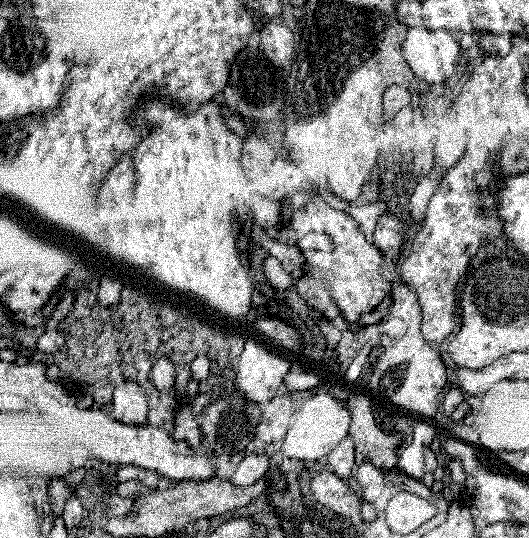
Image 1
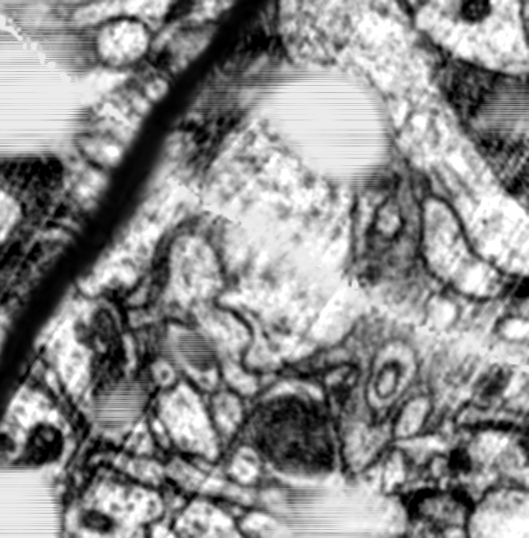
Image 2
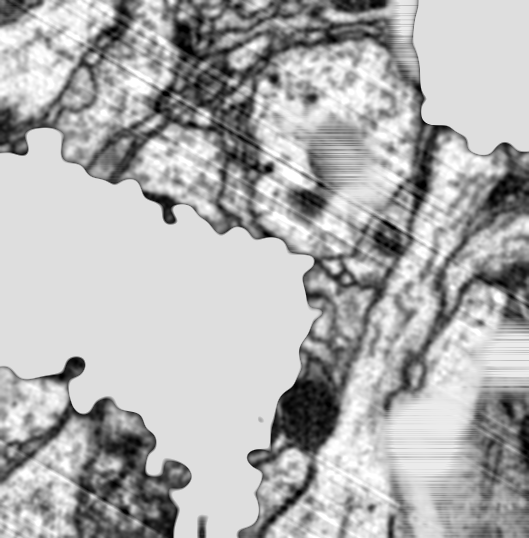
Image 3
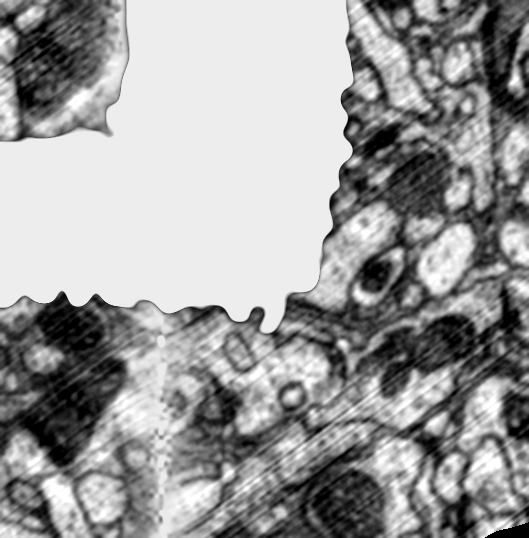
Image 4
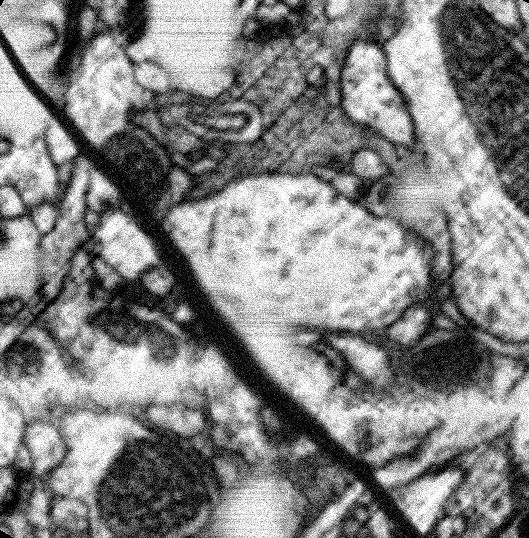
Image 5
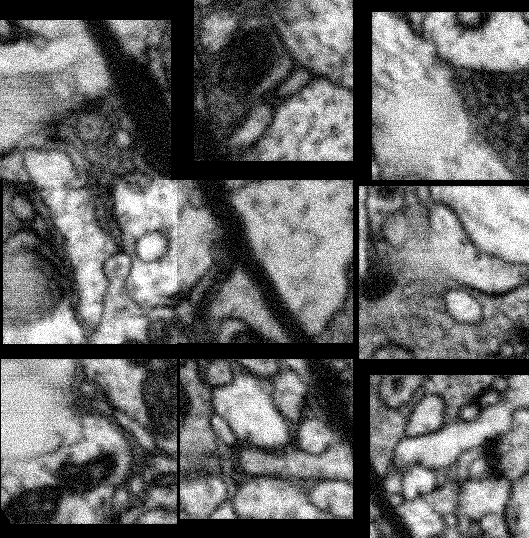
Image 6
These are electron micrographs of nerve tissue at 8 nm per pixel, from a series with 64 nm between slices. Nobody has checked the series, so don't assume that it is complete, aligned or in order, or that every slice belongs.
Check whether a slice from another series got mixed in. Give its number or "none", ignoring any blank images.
3

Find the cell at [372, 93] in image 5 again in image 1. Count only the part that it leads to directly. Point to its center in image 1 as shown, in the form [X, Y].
[26, 288]

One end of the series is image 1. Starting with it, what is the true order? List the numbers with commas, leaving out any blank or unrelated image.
1, 4, 6, 2, 5

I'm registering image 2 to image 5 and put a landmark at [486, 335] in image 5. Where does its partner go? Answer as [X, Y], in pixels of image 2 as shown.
[279, 21]

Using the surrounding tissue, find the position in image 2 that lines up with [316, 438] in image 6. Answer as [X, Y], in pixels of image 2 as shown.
[258, 472]

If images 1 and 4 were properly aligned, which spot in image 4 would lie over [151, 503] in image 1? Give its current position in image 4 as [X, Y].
[461, 81]

